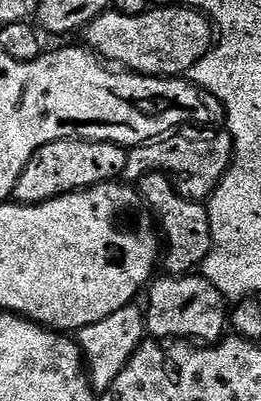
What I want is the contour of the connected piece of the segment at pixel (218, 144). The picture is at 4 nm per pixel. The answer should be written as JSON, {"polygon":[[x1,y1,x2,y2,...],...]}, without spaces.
{"polygon":[[189,125,177,127,158,139,131,148,123,178,138,181,143,175,160,172,171,179,176,192,183,199,207,201,211,199,231,163,232,134,227,129,217,129,212,125]]}

